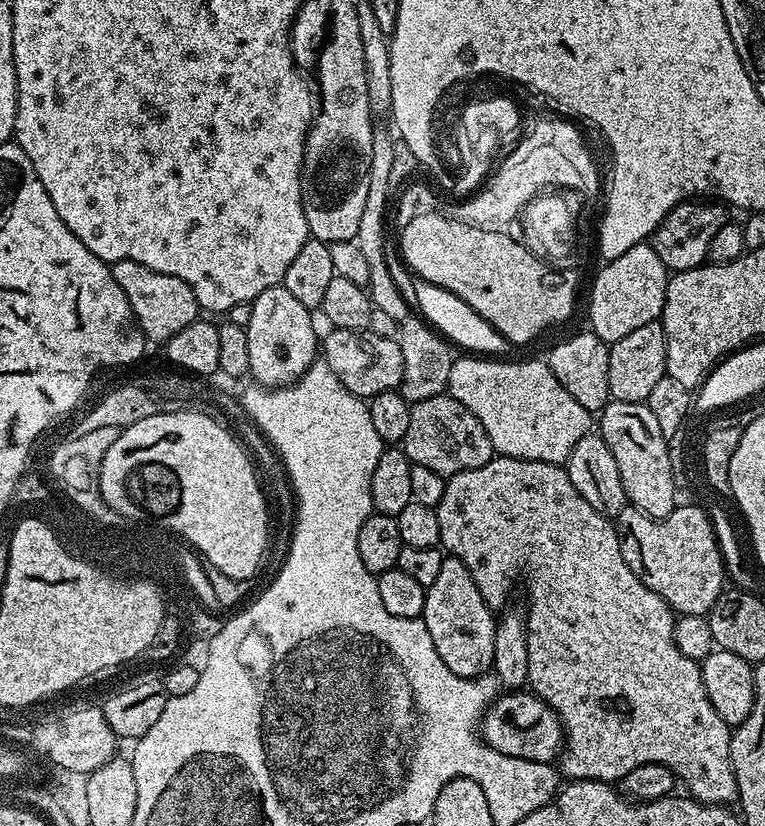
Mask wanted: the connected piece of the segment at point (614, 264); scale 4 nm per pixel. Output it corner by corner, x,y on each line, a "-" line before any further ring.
645,242
626,250
626,254
603,265
599,271
600,273
592,280
592,293
588,296
588,320
592,323
589,324
590,331
598,338
602,338
605,344
611,346
618,342
618,338
626,338
626,334
638,330
638,326
646,326
646,322
661,319
670,273
662,258
658,258
658,254
652,249
651,243

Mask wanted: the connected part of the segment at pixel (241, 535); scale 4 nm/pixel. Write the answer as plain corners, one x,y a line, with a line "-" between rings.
204,410
191,412
175,412
174,414
154,414
154,418
142,418
142,422
134,422
129,428
121,431
118,442
106,450
106,458
102,458
100,467
100,493
107,504
114,508
120,508
121,514
136,515
144,519
152,519
170,533
179,537
184,544
191,546
211,567
217,568
222,575
230,580
253,579
252,575
260,568
260,559
264,556
264,547
268,544
268,504
264,501
264,492
260,489
260,480
244,453
244,448
215,420
207,416

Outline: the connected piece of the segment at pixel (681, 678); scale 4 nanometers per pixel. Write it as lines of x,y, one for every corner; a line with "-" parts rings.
497,455
497,456
496,456
496,457
495,457
495,458
493,458
493,459
492,459
492,460
491,460
491,461
490,461
490,462
486,462
486,466
482,466
482,467
481,467
481,468
479,468
479,469
478,469
478,470
462,470
462,471
461,471
461,472
459,472
459,473
458,473
458,474
454,474
454,475
453,475
453,476
449,476
449,477
447,477
447,479
445,479
445,482
444,482
444,489
443,489
443,490
442,490
442,498
441,498
441,499
440,499
440,500
439,500
439,501
438,501
438,503
437,503
437,504
436,504
436,506
435,506
435,510
436,510
436,513
437,513
437,514
438,514
438,534
439,534
439,535
440,535
440,542
439,542
439,547
440,547
440,548
441,548
441,549
443,549
443,551
444,551
444,552
445,552
445,553
447,553
447,555
449,555
449,556
456,556
456,557
458,557
458,558
459,558
459,560
460,560
460,561
461,561
461,562
462,562
462,566
466,566
466,570
470,570
470,578
474,578
474,582
476,582
476,583
477,583
477,584
478,584
478,590
479,590
479,591
480,591
480,593
481,593
481,594
482,594
482,598
483,598
483,599
484,599
484,601
485,601
485,602
487,602
487,603
488,603
488,607
489,607
489,608
491,608
491,609
493,609
493,610
500,610
500,609
503,609
503,608
504,608
504,607
505,607
505,605
504,605
504,606
503,606
503,604
504,604
504,603
506,603
506,602
507,602
507,600
508,600
508,595
510,595
510,594
511,594
511,592
512,592
512,583
514,583
514,582
515,582
515,580
516,580
516,579
518,579
518,578
519,578
519,576
520,576
520,575
522,575
522,574
523,574
523,572
524,572
524,584
525,584
525,586
526,586
526,587
528,587
528,616
527,616
527,615
526,615
526,619
525,619
525,620
524,620
524,628
525,628
525,629
526,629
526,630
527,630
527,632
528,632
528,633
527,633
527,634
526,634
526,650
527,650
527,651
528,651
528,682
527,682
527,687
528,687
528,688
529,688
529,689
531,689
531,691
532,691
532,692
533,692
533,693
535,693
535,695
537,695
537,696
539,696
539,697
540,697
540,699
542,699
542,700
544,700
544,701
545,701
545,703
547,703
547,704
548,704
548,705
549,705
549,706
550,706
550,707
551,707
551,708
553,708
553,710
554,710
554,711
555,711
555,712
557,712
557,713
558,713
558,714
559,714
559,716
560,716
560,725
561,725
561,726
562,726
562,727
563,727
563,728
564,728
564,738
565,738
565,741
566,741
566,747
565,747
565,748
564,748
564,749
563,749
563,752
562,752
562,755
561,755
561,756
560,756
560,757
559,757
559,760
558,760
558,768
559,768
559,771
560,771
560,772
561,772
561,773
563,773
563,771
564,771
564,772
565,772
565,774
566,774
566,775
568,775
568,777
567,777
567,779
568,779
568,780
569,780
569,781
573,781
573,780
602,780
602,781
605,781
605,782
618,782
618,781
620,781
620,779
622,779
622,777
623,777
623,776
625,776
625,775
626,775
626,774
630,774
630,770
634,770
634,769
635,769
635,768
637,768
637,767
638,767
638,766
646,766
646,765
647,765
647,764
661,764
661,765
662,765
662,766
666,766
666,767
667,767
667,768
668,768
668,769
669,769
669,770
671,770
671,771
672,771
672,772
673,772
673,773
674,773
674,774
675,774
675,776
676,776
676,779
677,779
677,781
679,781
679,783
680,783
680,784
681,784
681,785
683,785
683,784
685,784
685,786
686,786
686,787
688,787
688,789
686,789
686,792
687,792
687,795
688,795
688,796
689,796
689,797
691,797
691,799
694,799
694,800
700,800
700,801
701,801
701,802
703,802
703,804
719,804
719,805
721,805
721,806
732,806
732,805
735,805
735,804
736,804
736,803
737,803
737,800
738,800
738,782
737,782
737,781
736,781
736,775
735,775
735,774
734,774
734,766
733,766
733,765
732,765
732,732
731,732
731,731
730,731
730,725
728,725
728,724
727,724
727,723
726,723
726,722
722,722
722,718
718,718
718,710
714,710
714,706
710,706
710,698
709,698
709,697
708,697
708,695
707,695
707,694
706,694
706,686
705,686
705,685
704,685
704,683
703,683
703,682
702,682
702,674
701,674
701,673
700,673
700,664
699,664
699,663
697,663
697,661
694,661
694,660
691,660
691,659
690,659
690,658
686,658
686,654
682,654
682,650
678,650
678,646
677,646
677,645
676,645
676,643
675,643
675,642
674,642
674,626
675,626
675,625
676,625
676,616
675,616
675,615
674,615
674,613
673,613
673,610
672,610
672,607
670,607
670,606
669,606
669,605
668,605
668,603
667,603
667,602
665,602
665,600
663,600
663,599
662,599
662,597
661,597
661,596
659,596
659,595
658,595
658,594
654,594
654,590
650,590
650,589
649,589
649,588
648,588
648,587
647,587
647,586
646,586
646,585
644,585
644,584
643,584
643,583
642,583
642,582
641,582
641,580
640,580
640,579
639,579
639,578
638,578
638,577
636,577
636,575
635,575
635,574
634,574
634,570
630,570
630,566
626,566
626,562
625,562
625,561
624,561
624,559
623,559
623,558
622,558
622,550
621,550
621,549
620,549
620,539
619,539
619,538
618,538
618,534
617,534
617,533
616,533
616,525
615,525
615,523
613,523
613,521
612,521
612,520
611,520
611,519
609,519
609,517
607,517
607,516
603,516
603,515
602,515
602,514
598,514
598,510
594,510
594,506
590,506
590,502
586,502
586,498
582,498
582,494
578,494
578,490
574,490
574,486
573,486
573,484
572,484
572,483
570,483
570,478
569,478
569,477
568,477
568,474
567,474
567,471
565,471
565,469
564,469
564,468
563,468
563,467
561,467
561,465
558,465
558,464
547,464
547,463
546,463
546,462
538,462
538,461
537,461
537,460
519,460
519,459
518,459
518,458
510,458
510,457
509,457
509,456
502,456
502,455

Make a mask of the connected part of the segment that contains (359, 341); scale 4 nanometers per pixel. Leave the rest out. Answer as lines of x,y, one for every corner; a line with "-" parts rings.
332,328
329,336
322,340
322,360
334,374
338,374
338,382
346,386
346,390
361,398
371,398
383,392
395,392
403,382
402,353
398,342
390,336
380,336
371,330
346,330

